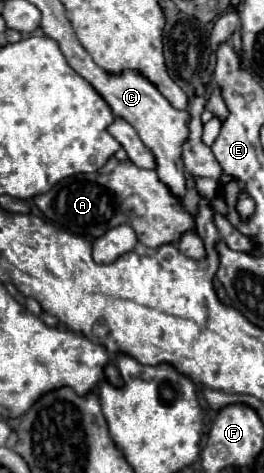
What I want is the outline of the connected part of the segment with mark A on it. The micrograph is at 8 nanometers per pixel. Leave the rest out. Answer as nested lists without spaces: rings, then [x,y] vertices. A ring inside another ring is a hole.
[[[111,157],[105,167],[95,173],[63,179],[33,201],[55,227],[75,233],[87,241],[101,237],[117,225],[131,225],[141,243],[157,249],[157,245],[177,245],[179,237],[187,233],[187,229],[195,229],[195,217],[185,209],[181,199],[175,201],[175,197],[167,193],[167,185],[159,181],[155,171],[141,169],[131,161],[117,161],[115,157]]]

